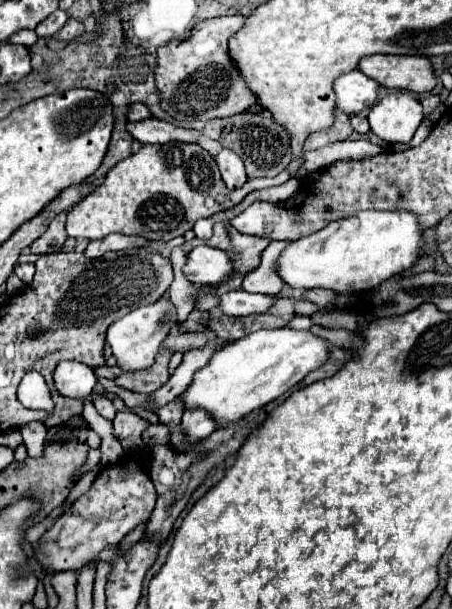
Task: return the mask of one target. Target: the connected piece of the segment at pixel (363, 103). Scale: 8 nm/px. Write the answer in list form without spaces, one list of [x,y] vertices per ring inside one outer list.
[[[360,70],[342,74],[334,82],[336,106],[350,116],[366,112],[376,102],[378,90],[380,90],[380,86]]]

